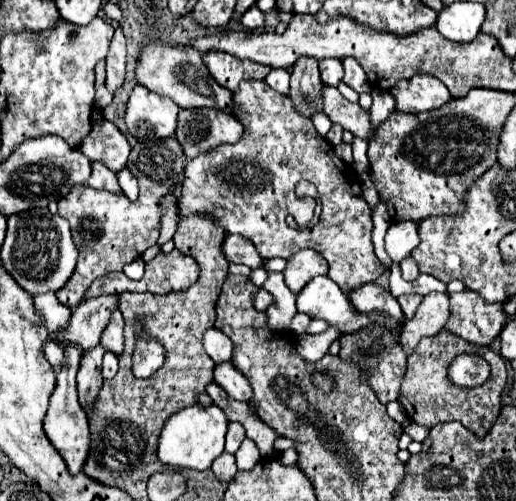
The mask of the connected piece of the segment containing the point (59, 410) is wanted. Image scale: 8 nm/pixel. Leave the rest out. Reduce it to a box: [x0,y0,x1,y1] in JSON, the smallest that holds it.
[43,344,91,474]

